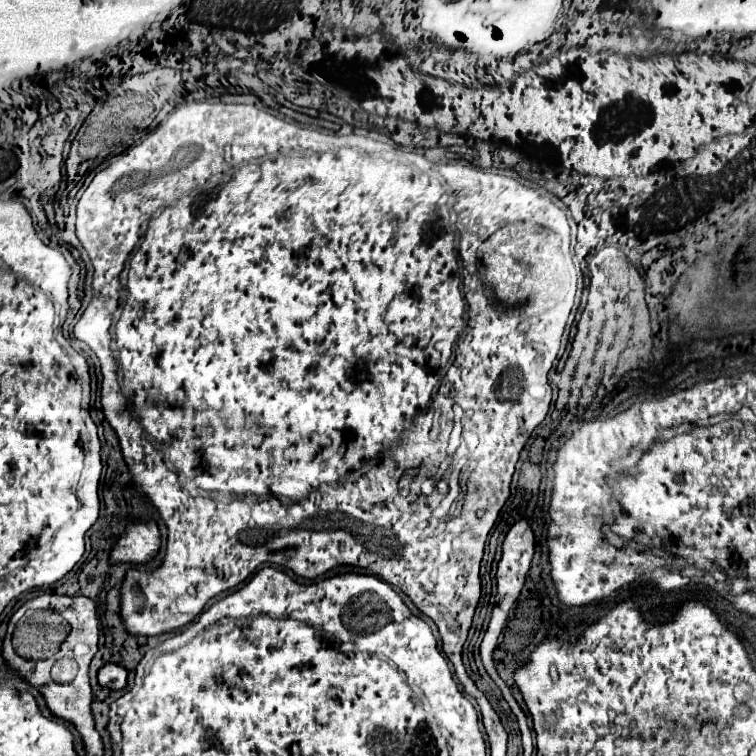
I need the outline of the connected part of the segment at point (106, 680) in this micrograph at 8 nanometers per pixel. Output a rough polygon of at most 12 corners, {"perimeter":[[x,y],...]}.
{"perimeter":[[108,663],[98,673],[98,683],[108,689],[126,687],[126,669]]}

